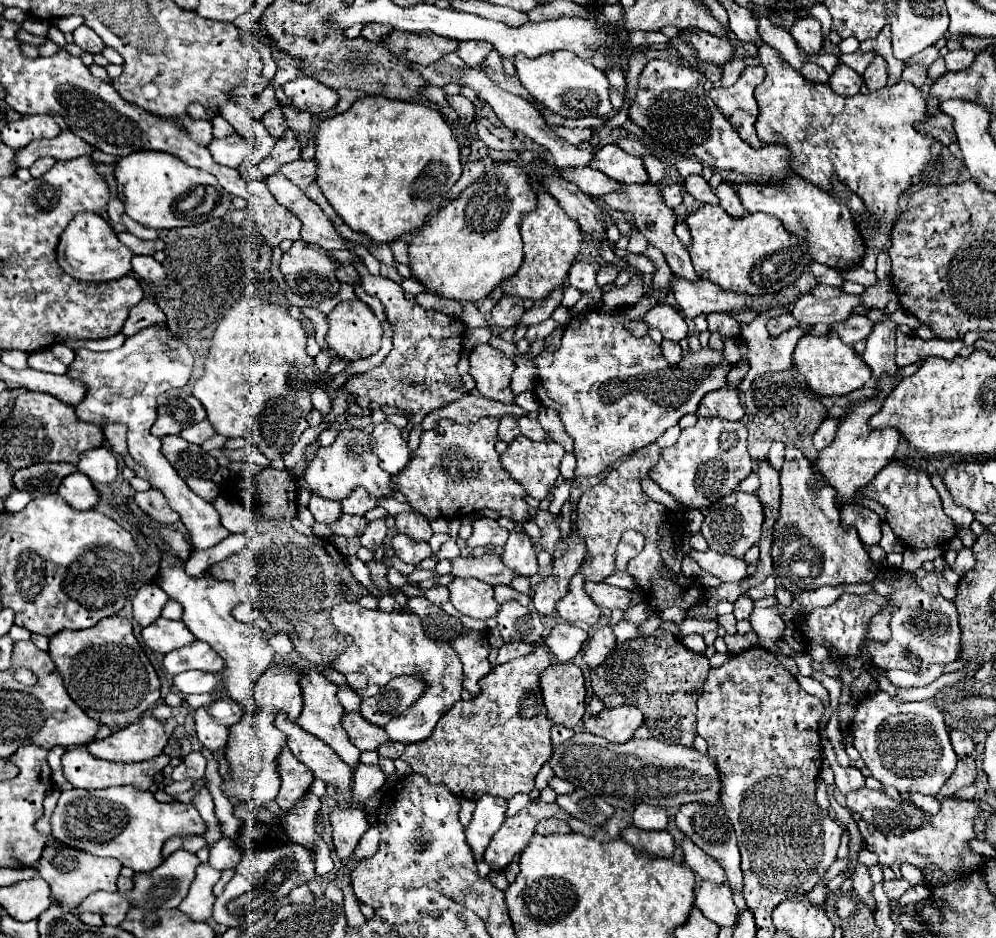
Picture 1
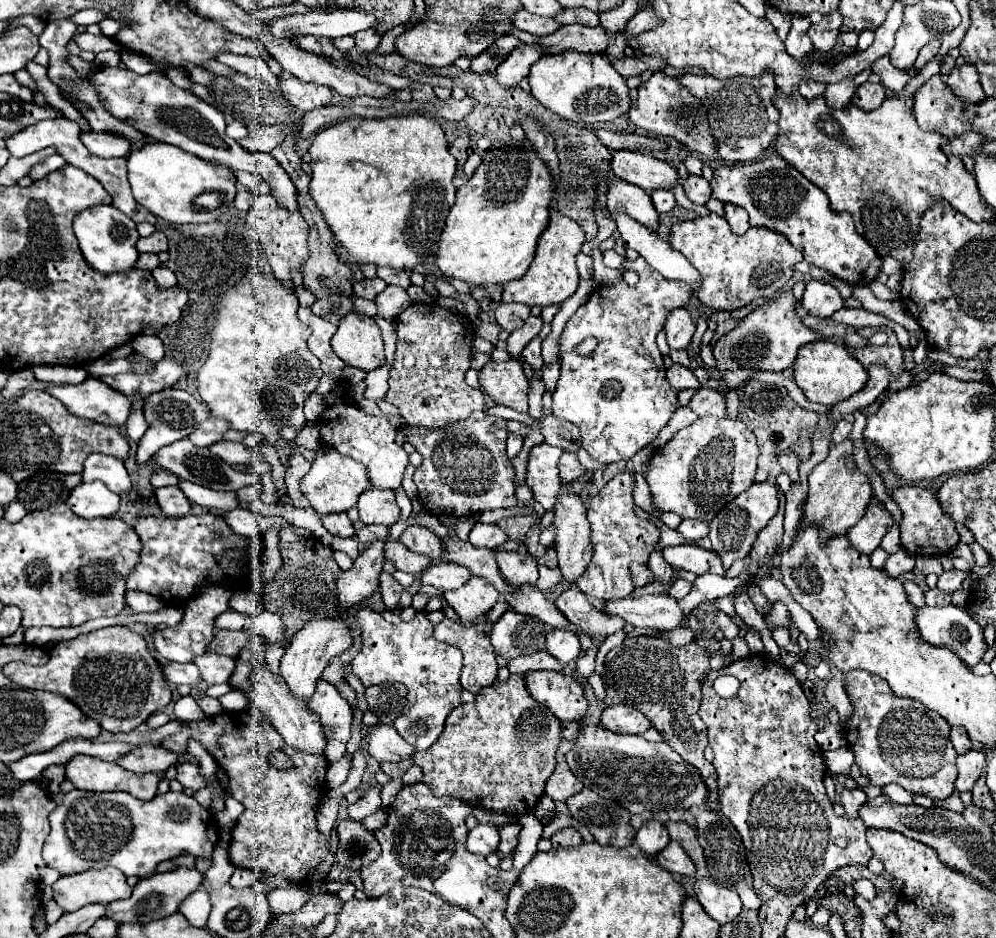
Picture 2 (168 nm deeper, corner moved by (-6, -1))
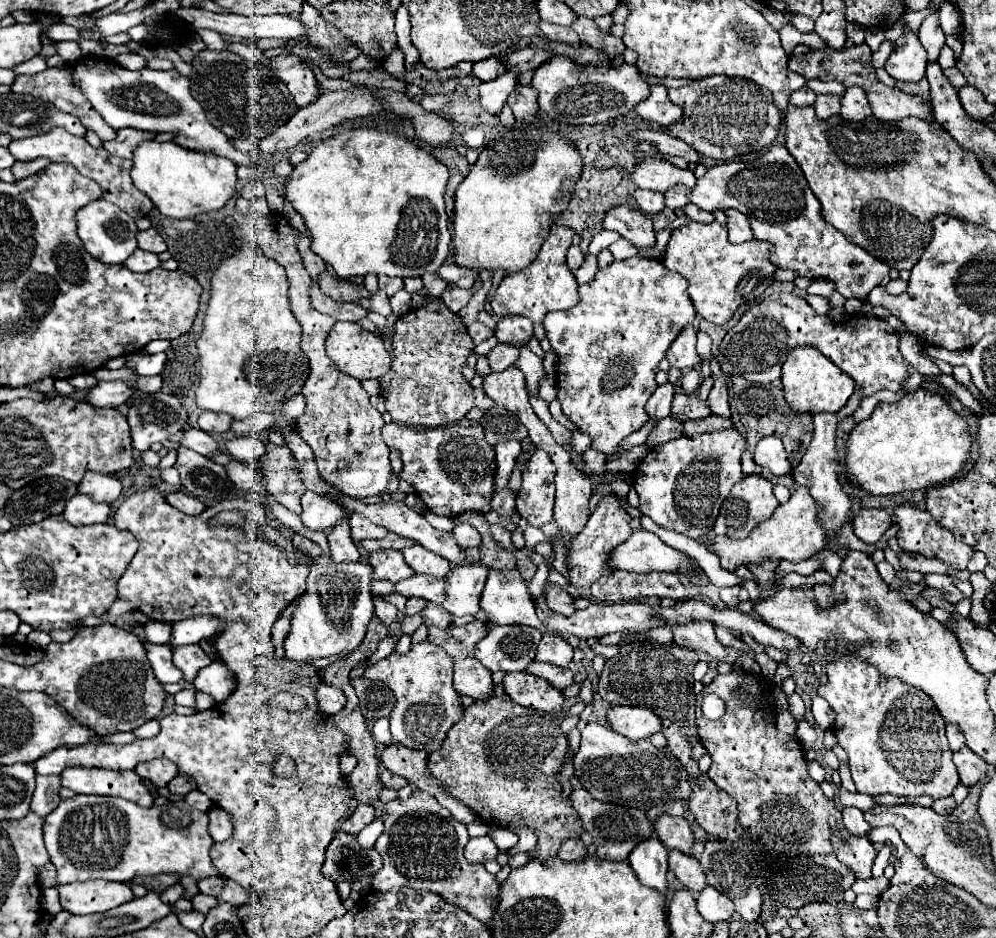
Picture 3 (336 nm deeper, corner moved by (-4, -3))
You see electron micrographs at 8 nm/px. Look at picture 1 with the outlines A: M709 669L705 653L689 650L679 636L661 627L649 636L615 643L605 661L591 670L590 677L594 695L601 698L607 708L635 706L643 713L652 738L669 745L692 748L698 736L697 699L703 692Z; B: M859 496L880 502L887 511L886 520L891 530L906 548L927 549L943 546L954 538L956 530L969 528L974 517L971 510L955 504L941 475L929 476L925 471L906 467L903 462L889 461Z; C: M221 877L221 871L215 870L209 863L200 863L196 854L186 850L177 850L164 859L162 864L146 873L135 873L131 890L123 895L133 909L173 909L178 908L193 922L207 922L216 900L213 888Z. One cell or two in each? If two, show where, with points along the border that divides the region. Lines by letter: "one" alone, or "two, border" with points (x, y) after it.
A: one
B: two, border (930, 476), (930, 482), (938, 493), (943, 511), (956, 529)
C: two, border (199, 862), (195, 869), (195, 877), (190, 884), (186, 896), (178, 904), (178, 907)

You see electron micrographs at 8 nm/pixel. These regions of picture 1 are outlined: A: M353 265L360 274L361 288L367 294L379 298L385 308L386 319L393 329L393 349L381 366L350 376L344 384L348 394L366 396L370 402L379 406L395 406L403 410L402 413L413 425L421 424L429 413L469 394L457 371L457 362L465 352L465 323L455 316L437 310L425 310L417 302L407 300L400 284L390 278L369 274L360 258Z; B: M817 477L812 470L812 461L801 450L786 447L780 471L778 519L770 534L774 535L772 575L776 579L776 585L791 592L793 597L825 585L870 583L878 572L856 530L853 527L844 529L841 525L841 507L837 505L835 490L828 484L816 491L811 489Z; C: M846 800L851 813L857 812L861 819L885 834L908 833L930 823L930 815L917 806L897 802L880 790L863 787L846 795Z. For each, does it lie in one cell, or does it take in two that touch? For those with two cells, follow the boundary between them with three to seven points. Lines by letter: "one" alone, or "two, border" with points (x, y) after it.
A: one
B: one
C: one

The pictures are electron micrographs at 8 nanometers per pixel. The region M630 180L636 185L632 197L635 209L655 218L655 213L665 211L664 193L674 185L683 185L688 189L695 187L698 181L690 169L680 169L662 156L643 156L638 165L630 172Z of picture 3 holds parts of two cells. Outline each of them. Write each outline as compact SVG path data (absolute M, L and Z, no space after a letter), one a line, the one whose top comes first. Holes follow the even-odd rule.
M658 155L641 157L638 165L630 172L630 180L636 188L663 194L674 185L683 185L691 189L698 181L690 169L680 169Z
M635 188L632 197L636 204L635 209L648 214L650 217L655 218L655 213L665 211L663 193L648 189Z

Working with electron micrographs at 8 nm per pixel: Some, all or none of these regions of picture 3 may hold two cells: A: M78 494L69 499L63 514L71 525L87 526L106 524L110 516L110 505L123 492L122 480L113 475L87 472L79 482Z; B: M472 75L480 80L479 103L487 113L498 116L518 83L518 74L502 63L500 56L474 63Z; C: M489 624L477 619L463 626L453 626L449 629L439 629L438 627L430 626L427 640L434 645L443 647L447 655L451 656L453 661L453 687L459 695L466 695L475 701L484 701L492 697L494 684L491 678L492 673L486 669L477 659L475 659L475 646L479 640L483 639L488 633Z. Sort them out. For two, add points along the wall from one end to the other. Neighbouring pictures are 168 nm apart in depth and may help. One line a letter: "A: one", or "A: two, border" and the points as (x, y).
A: two, border (78, 494), (86, 494), (94, 501), (102, 501), (109, 506)
B: two, border (508, 69), (494, 78), (480, 82)
C: one

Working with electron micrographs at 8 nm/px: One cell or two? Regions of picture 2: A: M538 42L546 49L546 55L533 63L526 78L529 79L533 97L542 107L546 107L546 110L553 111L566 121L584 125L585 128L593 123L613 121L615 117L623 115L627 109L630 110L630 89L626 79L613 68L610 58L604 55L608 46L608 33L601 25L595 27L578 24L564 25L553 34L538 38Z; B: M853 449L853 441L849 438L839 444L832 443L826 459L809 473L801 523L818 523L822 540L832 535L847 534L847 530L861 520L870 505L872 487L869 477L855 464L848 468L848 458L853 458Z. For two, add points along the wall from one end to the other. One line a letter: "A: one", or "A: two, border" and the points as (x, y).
A: two, border (546, 54), (570, 49), (603, 54)
B: one

